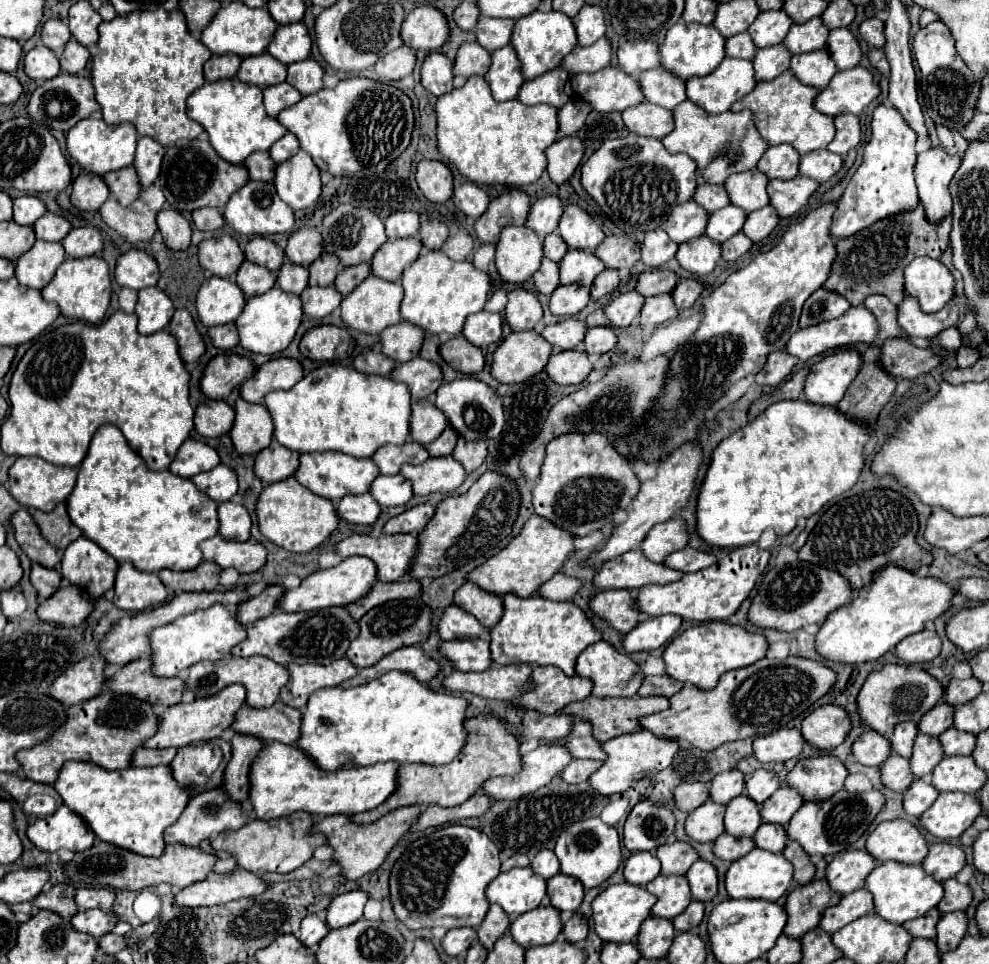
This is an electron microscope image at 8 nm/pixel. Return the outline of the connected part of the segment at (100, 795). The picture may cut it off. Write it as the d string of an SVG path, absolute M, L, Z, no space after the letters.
M72 760L62 766L54 788L64 798L64 804L82 816L100 840L142 856L164 854L164 830L180 818L190 800L190 786L186 784L186 788L182 788L182 784L176 784L170 766L130 766L126 770L108 772L98 764Z

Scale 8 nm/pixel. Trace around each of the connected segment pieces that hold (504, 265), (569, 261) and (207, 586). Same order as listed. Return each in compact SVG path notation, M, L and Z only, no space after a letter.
M508 226L496 244L494 262L502 280L520 284L540 268L542 240L524 226Z
M568 250L560 262L560 284L590 286L602 270L604 264L594 256L594 252Z
M200 562L196 568L188 572L174 572L174 570L160 570L158 576L166 588L172 592L210 592L218 586L220 566L214 562Z

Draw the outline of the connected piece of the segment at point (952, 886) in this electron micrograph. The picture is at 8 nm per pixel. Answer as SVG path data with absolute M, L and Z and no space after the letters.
M950 878L942 886L944 886L944 898L936 906L940 914L966 910L966 906L972 902L972 890L968 884L958 884L954 878Z

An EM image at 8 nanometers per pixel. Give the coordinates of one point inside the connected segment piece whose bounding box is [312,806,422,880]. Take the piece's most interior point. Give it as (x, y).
(360, 848)

